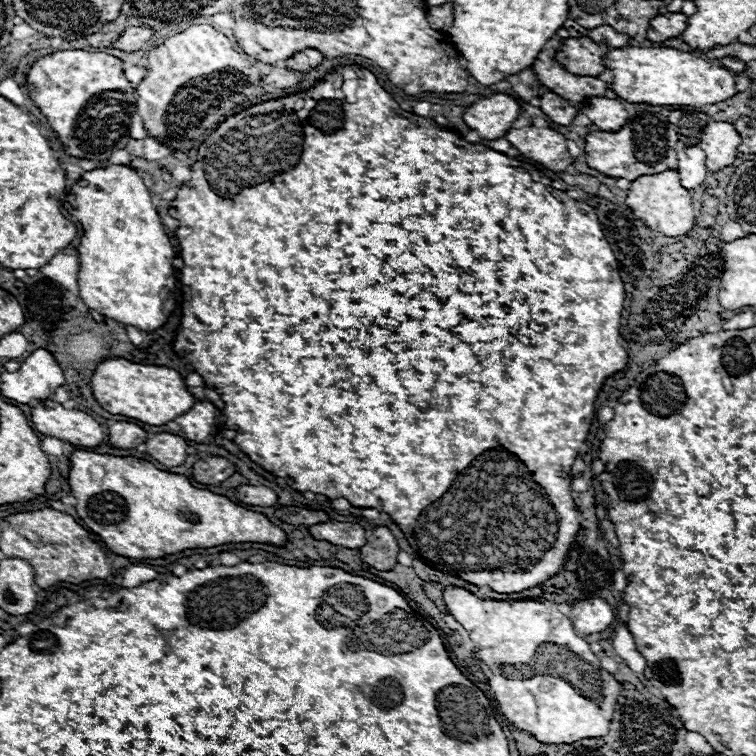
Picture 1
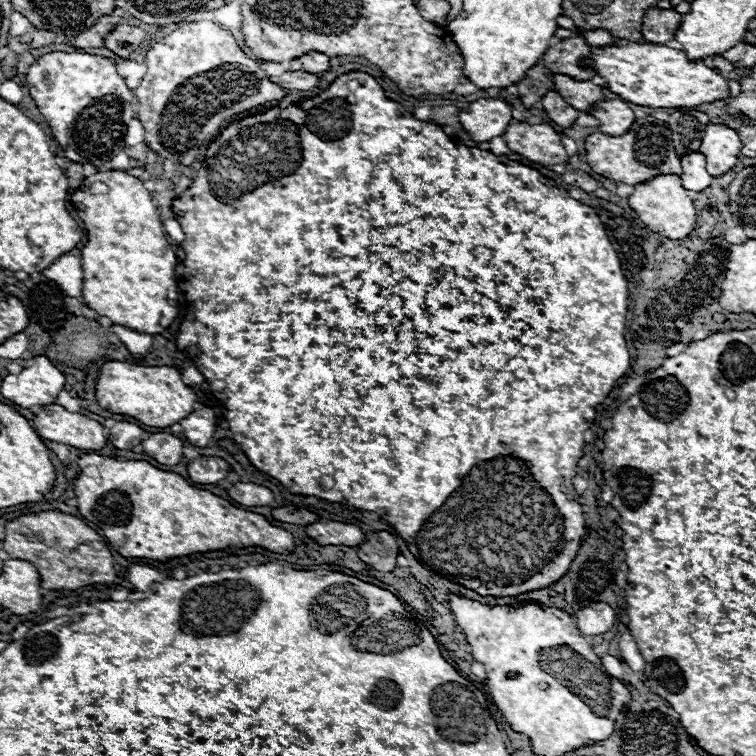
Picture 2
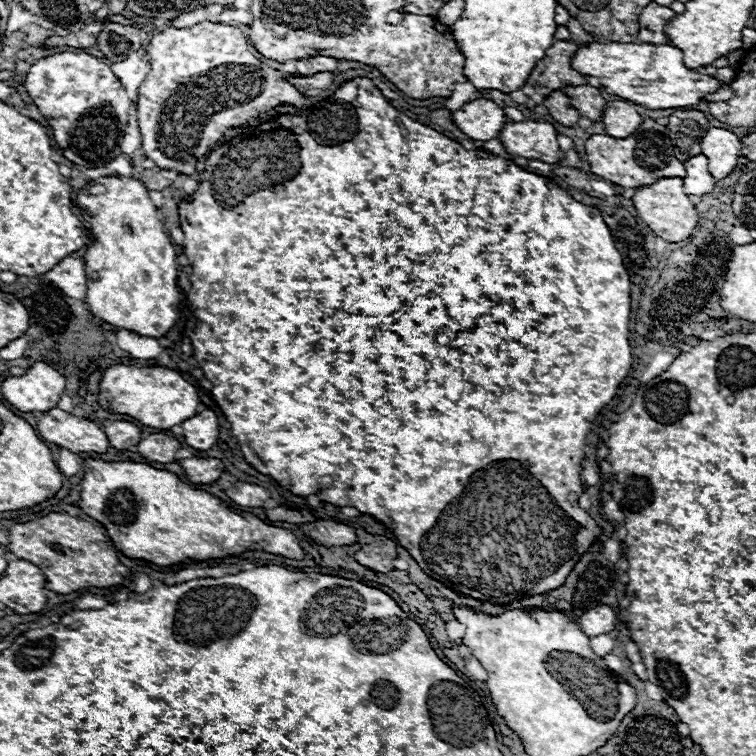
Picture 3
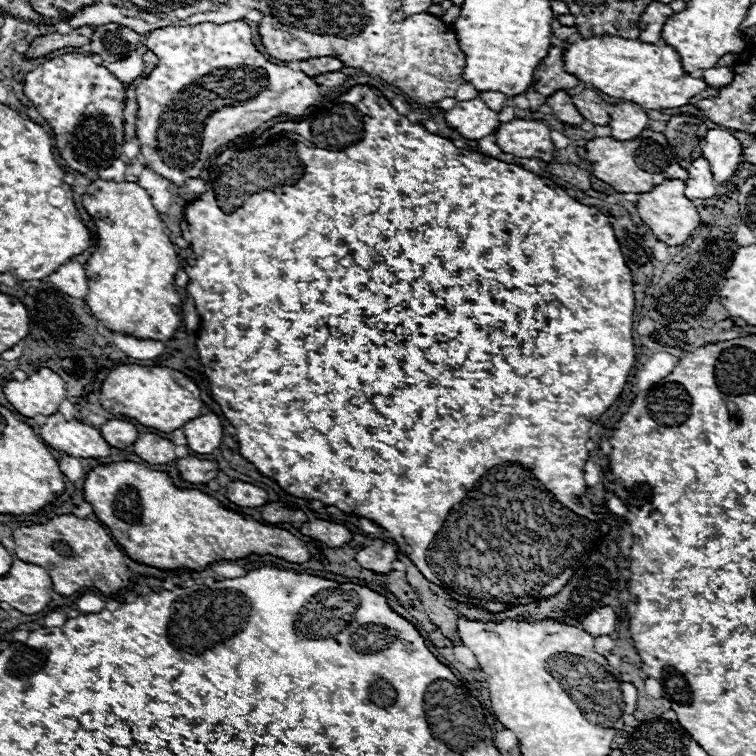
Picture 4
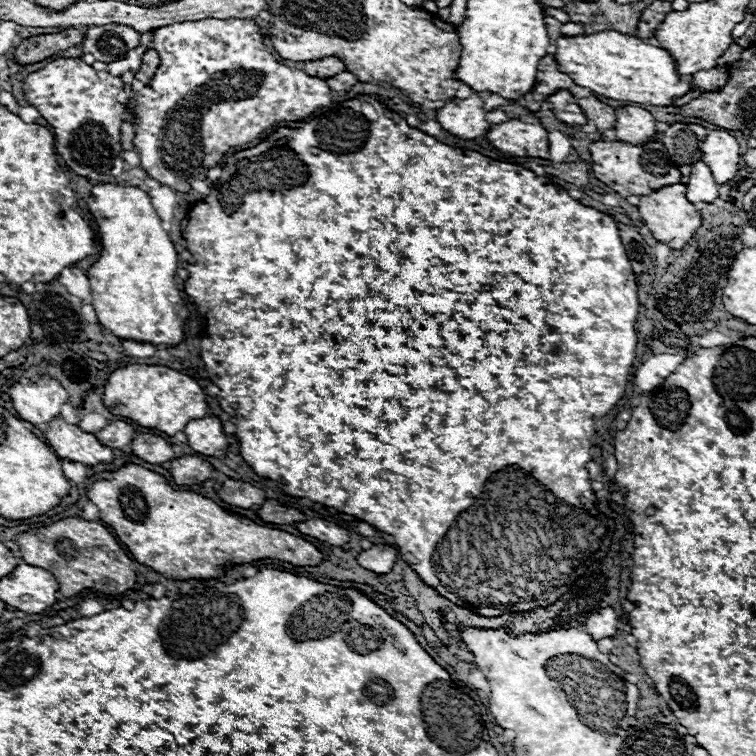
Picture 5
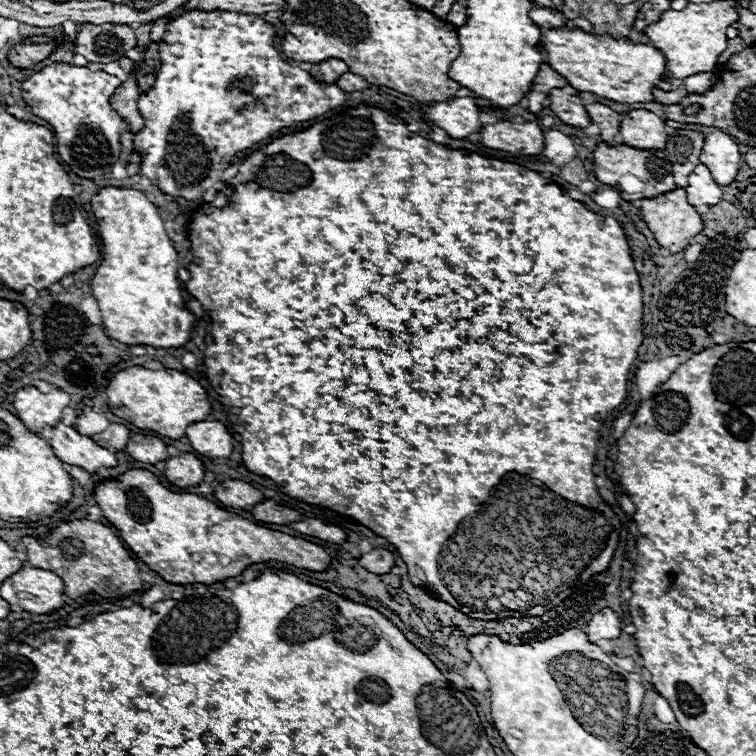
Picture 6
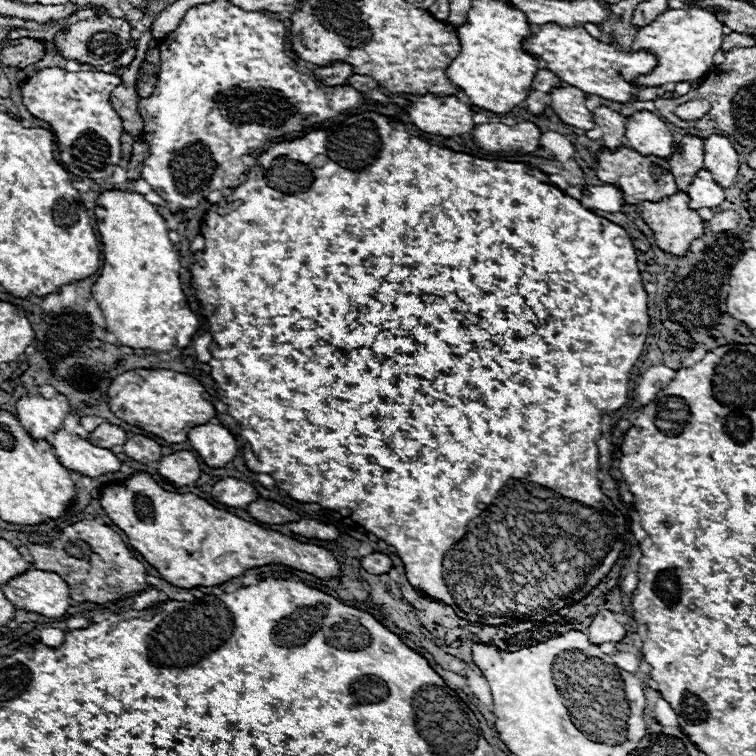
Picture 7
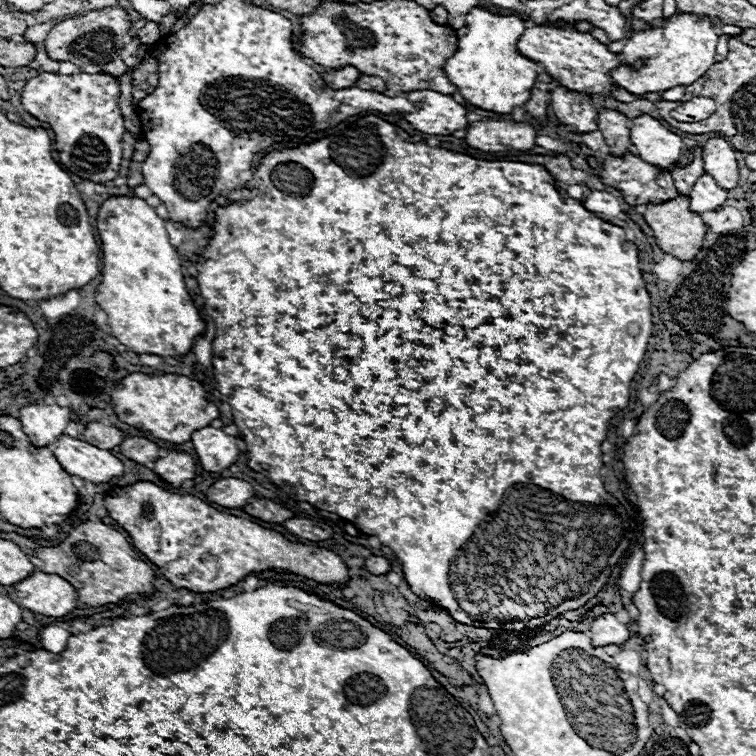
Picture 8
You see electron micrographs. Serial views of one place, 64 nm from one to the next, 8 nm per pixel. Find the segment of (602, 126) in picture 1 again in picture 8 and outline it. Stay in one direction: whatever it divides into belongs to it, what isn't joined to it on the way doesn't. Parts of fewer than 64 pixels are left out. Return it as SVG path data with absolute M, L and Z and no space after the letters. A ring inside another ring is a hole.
M638 116L632 120L630 126L632 144L638 150L638 156L662 170L670 170L676 166L688 166L694 160L694 154L682 142L678 134L666 130L656 118L652 116Z

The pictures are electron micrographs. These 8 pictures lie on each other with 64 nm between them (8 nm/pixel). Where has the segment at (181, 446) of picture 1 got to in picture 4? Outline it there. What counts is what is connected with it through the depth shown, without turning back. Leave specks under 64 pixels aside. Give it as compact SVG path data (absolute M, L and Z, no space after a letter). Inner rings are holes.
M144 434L134 444L134 454L138 454L142 460L150 464L168 464L176 460L174 456L174 444L166 438L160 438L158 434Z

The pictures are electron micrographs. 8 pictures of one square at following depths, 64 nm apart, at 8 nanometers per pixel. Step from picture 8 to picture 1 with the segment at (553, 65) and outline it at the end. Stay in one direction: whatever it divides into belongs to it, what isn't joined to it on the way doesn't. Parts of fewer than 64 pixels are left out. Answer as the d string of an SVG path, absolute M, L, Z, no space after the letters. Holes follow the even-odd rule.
M624 46L612 48L604 56L604 64L612 70L612 90L626 102L652 106L708 106L718 104L736 94L734 74L720 64L708 64L704 58L674 48Z

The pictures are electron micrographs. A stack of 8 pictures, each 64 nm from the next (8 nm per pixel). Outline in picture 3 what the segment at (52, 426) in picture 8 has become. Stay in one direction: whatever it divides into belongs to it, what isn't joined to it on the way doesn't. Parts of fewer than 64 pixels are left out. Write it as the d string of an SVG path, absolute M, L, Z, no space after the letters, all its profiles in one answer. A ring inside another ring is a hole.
M36 362L24 376L2 382L2 396L20 412L48 412L64 394L64 376L44 362Z

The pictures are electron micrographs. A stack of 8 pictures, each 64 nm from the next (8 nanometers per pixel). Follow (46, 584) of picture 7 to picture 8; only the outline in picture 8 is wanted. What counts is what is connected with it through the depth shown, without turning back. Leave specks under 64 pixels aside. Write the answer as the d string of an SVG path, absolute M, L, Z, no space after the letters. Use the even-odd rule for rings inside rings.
M40 570L28 580L8 586L6 592L16 604L20 604L20 608L32 610L34 614L60 618L78 608L76 588L72 588L64 578Z

